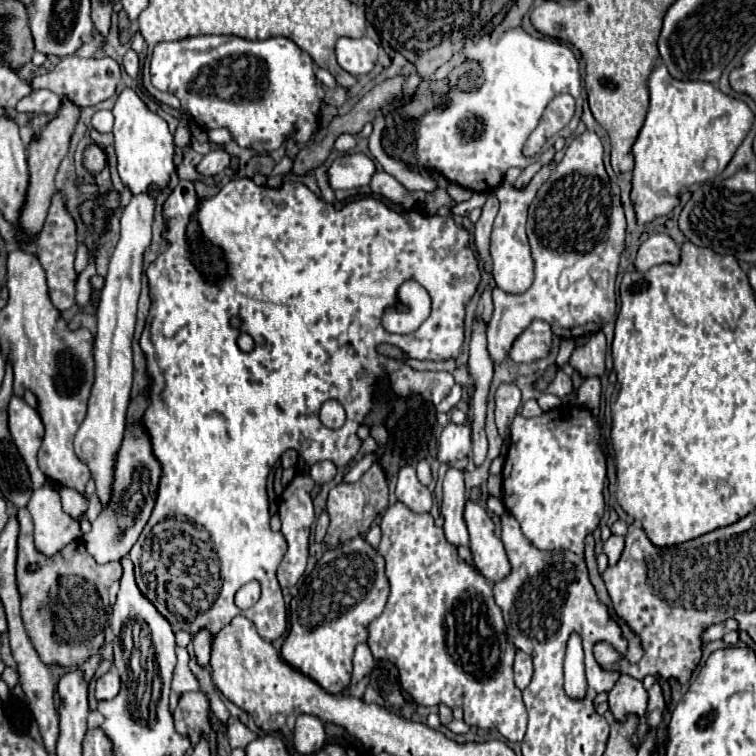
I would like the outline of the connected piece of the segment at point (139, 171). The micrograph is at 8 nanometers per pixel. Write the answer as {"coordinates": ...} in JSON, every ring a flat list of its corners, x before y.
{"coordinates":[[123,89,115,107,115,151,117,151,117,169,123,185,131,191,131,195,151,193,159,195,169,185,171,173,175,169,173,155,175,155,175,143,173,135,169,133,167,123,147,109,147,105,139,99,139,95,133,89]]}

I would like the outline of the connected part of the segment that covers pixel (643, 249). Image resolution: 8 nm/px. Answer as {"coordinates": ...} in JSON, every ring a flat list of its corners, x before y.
{"coordinates":[[657,233,657,235,651,235,639,247,635,267,639,271,647,271,661,263,679,263,679,255,681,255,681,249,669,235]]}

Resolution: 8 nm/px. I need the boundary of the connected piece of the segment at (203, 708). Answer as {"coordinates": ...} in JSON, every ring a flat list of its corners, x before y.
{"coordinates":[[203,691,183,693,173,717,175,717,175,729,179,733,189,735,193,747,199,743,201,735,207,737,211,749,215,747,215,733,209,725,209,701]]}

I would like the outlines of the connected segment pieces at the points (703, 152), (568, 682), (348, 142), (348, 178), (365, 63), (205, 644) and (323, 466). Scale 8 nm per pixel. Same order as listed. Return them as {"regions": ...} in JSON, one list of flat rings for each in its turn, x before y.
{"regions":[[[665,65,653,69,647,87,651,107,633,145,635,169,631,199,639,223,667,215,679,203,675,195,677,187,707,181,711,177,705,169,707,159,717,159,715,173,721,173,753,125,753,113,745,101,721,93,713,83,679,81,669,75]],[[573,633,565,657,565,693,571,699,583,699,585,691,587,691,587,679,583,667,583,647,579,635]],[[339,135,337,141,335,141,335,149,337,149,339,153,347,153,347,151,351,151,353,147,355,147,355,137,353,137,353,135]],[[345,155,331,165,329,183,333,189,359,189,369,185,375,171,375,163,367,155]],[[341,37,335,45,337,63,353,77,369,73,377,63,377,45,369,37]],[[201,631,195,639,193,639,193,645,195,645,195,659,197,659,197,665,207,669,209,671,209,659,211,659,211,643,209,643,209,631]],[[321,461,321,463,315,463,315,465,311,465,311,469,309,469,309,473,311,473,311,477,313,477,313,481,315,483,319,483,319,485,323,485,323,483,329,483,333,477,335,477,335,465,331,463,331,461]]]}

